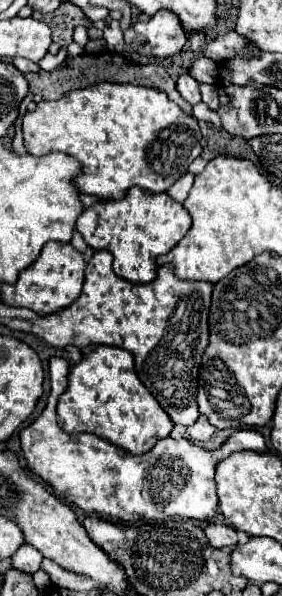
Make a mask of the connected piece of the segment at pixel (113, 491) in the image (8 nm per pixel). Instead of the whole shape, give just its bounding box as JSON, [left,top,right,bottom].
[21,357,265,521]

